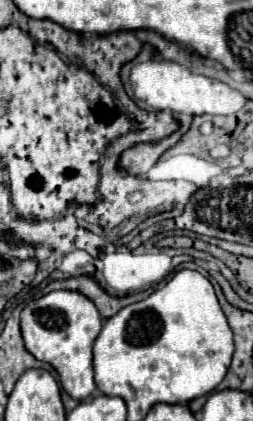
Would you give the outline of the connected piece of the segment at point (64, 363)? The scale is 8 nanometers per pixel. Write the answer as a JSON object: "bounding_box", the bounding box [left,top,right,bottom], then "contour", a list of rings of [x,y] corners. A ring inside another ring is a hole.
{"bounding_box":[20,289,102,399],"contour":[[[58,289],[48,295],[30,301],[20,313],[20,329],[26,349],[40,361],[48,361],[60,375],[64,391],[72,399],[86,399],[94,393],[94,373],[92,373],[92,343],[102,329],[102,317],[96,305],[78,291]]]}

